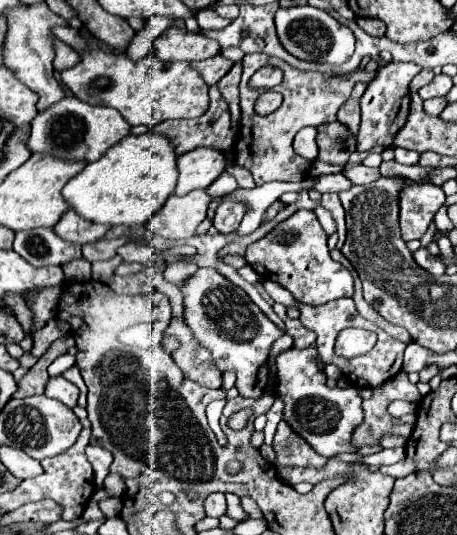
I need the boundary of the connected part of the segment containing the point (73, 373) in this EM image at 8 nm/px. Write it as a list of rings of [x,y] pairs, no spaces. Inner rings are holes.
[[[71,366],[69,370],[65,370],[65,372],[63,372],[63,378],[67,378],[69,382],[73,382],[75,386],[79,386],[81,394],[79,394],[79,402],[77,402],[77,404],[85,408],[85,398],[87,398],[87,386],[85,386],[85,382],[83,382],[83,378],[81,378],[81,372],[79,372],[79,368],[77,368],[77,366]]]

